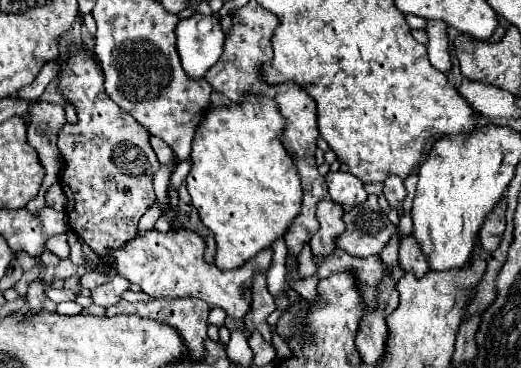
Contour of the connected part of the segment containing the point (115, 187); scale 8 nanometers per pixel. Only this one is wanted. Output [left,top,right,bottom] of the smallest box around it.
[58,45,160,255]

